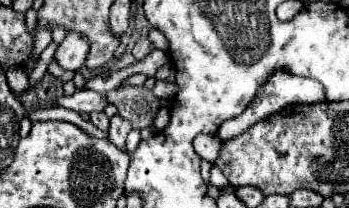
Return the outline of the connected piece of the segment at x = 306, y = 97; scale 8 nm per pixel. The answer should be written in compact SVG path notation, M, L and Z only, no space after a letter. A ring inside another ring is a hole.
M281 71L281 73L271 75L269 81L259 89L259 93L255 95L255 99L249 103L249 107L247 107L239 117L227 119L227 121L219 127L219 133L217 133L217 135L219 135L219 139L225 143L225 141L237 137L239 133L243 133L245 129L253 127L257 121L261 121L261 119L265 119L265 117L269 117L269 115L281 111L281 109L287 107L287 105L297 105L297 103L303 103L303 105L305 105L305 103L321 103L321 101L325 101L325 95L323 95L323 85L319 85L319 81L307 79L307 77L289 75L289 73Z

